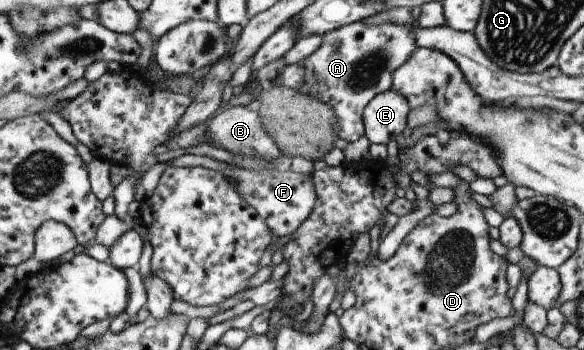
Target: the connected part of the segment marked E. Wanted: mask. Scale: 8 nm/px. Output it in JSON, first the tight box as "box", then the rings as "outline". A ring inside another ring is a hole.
{"box":[363,89,409,145],"outline":[[[392,89],[376,94],[363,109],[363,134],[370,144],[386,145],[407,127],[409,110],[407,101]]]}

